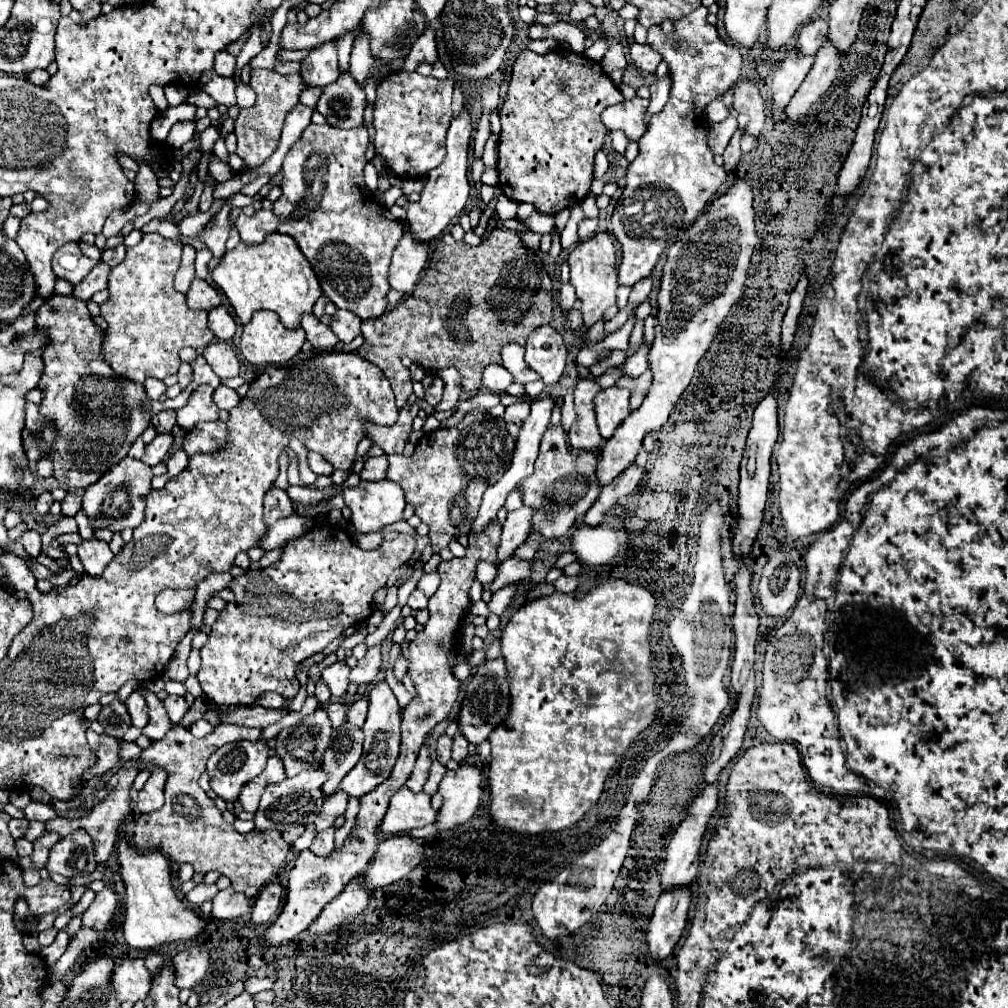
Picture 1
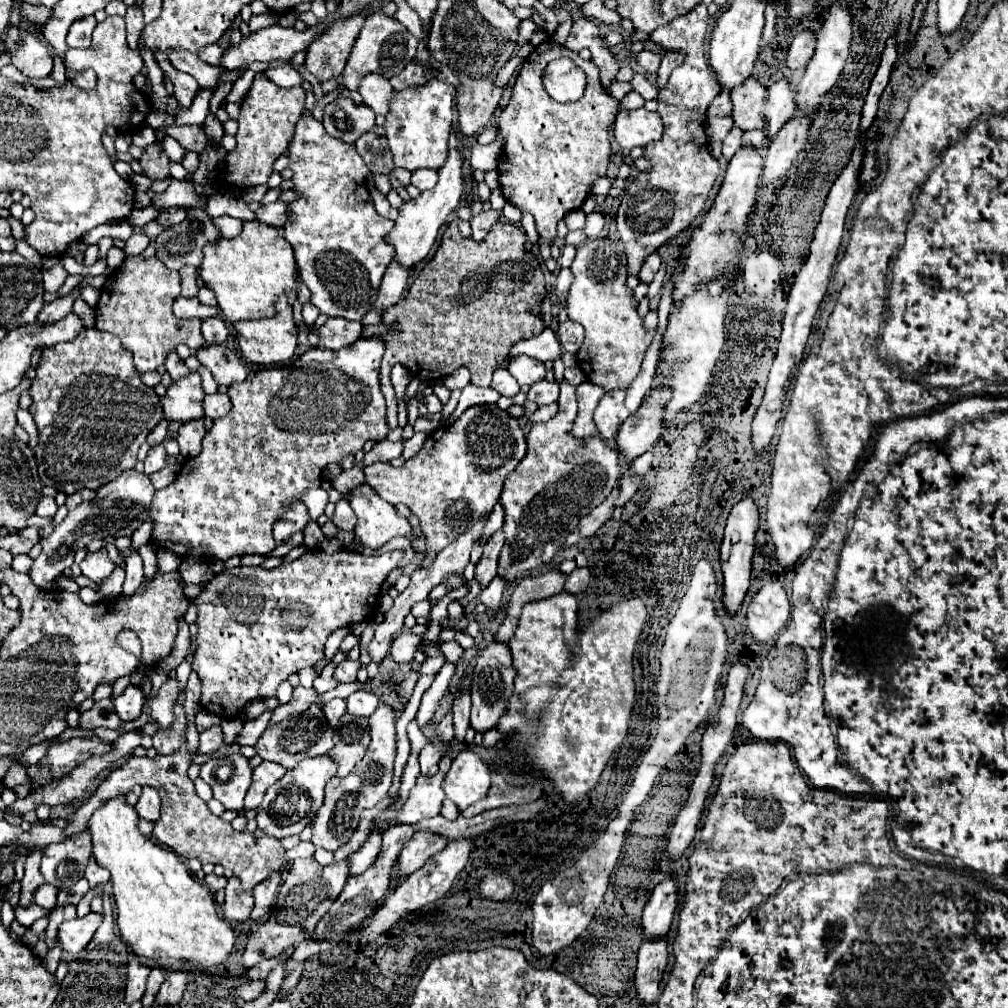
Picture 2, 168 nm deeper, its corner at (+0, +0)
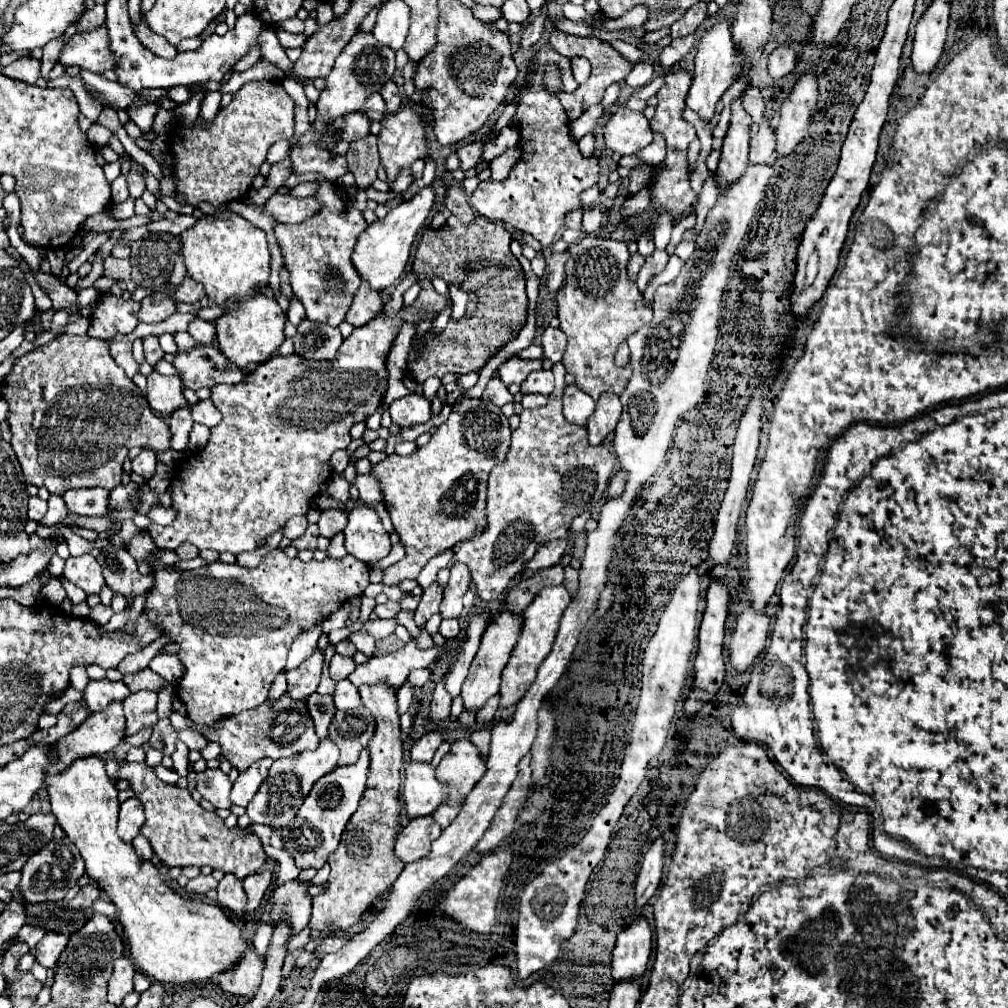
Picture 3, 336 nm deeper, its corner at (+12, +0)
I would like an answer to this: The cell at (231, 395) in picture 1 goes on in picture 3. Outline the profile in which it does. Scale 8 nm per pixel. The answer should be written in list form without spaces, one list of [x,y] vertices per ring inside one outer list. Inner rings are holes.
[[[203,400],[203,402],[193,404],[191,412],[193,412],[193,420],[207,426],[207,428],[213,428],[221,420],[221,412],[215,408],[215,404],[211,400]]]

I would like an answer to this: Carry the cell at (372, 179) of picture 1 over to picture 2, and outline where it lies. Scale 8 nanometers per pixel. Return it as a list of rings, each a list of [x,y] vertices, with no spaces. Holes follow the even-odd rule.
[[[376,188],[370,189],[369,192],[377,212],[384,218],[395,221],[399,215],[399,210],[391,207],[386,196],[380,193]]]

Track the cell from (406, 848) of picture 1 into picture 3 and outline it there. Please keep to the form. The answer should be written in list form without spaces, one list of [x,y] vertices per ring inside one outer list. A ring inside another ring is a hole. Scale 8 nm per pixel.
[[[421,816],[411,820],[397,836],[395,854],[405,862],[415,862],[431,850],[431,842],[441,834],[441,826],[433,820],[433,816]]]

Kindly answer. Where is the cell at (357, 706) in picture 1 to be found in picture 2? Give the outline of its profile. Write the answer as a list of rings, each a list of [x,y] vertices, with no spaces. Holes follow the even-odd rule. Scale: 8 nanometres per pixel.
[[[357,690],[347,698],[347,712],[353,716],[371,716],[379,704],[379,698],[371,692]]]

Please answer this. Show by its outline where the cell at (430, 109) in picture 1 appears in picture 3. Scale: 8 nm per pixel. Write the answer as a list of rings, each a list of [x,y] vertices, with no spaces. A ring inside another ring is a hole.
[[[405,106],[395,114],[387,114],[387,118],[381,122],[381,134],[379,134],[379,154],[381,162],[387,170],[387,186],[389,192],[393,192],[393,182],[401,168],[411,166],[415,160],[427,156],[427,130],[425,130],[425,114],[423,106]]]

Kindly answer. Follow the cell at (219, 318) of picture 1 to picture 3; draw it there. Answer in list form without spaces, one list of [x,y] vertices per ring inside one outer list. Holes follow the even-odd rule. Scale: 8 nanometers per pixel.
[[[193,318],[189,322],[189,334],[201,346],[209,346],[209,344],[215,342],[215,326],[213,326],[213,322],[207,322],[203,318]]]

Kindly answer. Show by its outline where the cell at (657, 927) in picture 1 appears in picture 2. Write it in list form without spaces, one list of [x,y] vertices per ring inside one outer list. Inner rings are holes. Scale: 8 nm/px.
[[[663,936],[663,940],[643,940],[637,956],[635,986],[645,1004],[659,998],[659,980],[667,966],[667,956],[667,936]]]

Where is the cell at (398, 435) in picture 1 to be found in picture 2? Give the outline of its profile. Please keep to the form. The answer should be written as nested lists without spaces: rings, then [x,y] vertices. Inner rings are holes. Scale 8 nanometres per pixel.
[[[381,440],[373,446],[371,452],[365,454],[363,458],[363,466],[375,464],[375,462],[391,462],[393,458],[399,458],[403,452],[403,440],[399,442],[391,442],[391,440]]]

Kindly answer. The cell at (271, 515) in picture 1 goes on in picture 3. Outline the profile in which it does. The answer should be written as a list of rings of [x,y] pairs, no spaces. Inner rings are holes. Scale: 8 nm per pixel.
[[[293,516],[291,520],[287,520],[287,524],[283,526],[283,536],[287,536],[289,540],[295,540],[299,536],[303,536],[303,532],[307,530],[307,518],[305,516]]]

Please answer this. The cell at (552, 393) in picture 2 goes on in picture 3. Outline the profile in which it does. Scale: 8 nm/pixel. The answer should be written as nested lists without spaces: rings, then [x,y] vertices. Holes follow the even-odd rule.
[[[537,370],[531,372],[529,378],[521,384],[523,394],[551,394],[553,392],[553,372]]]

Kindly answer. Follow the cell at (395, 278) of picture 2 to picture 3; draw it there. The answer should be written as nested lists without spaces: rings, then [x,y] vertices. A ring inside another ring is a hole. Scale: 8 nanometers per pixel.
[[[361,284],[357,294],[355,294],[355,300],[351,302],[351,310],[347,312],[345,320],[351,324],[351,326],[365,326],[369,320],[373,320],[379,312],[383,310],[383,300],[381,300],[381,294],[379,292],[373,292],[367,284]]]

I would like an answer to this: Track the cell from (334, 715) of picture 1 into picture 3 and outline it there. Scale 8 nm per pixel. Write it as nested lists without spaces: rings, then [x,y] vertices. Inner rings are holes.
[[[311,694],[307,698],[307,708],[309,708],[309,714],[315,722],[315,732],[317,736],[323,740],[327,738],[327,728],[331,724],[331,718],[335,716],[337,708],[333,704],[333,696],[321,696],[321,694]]]

